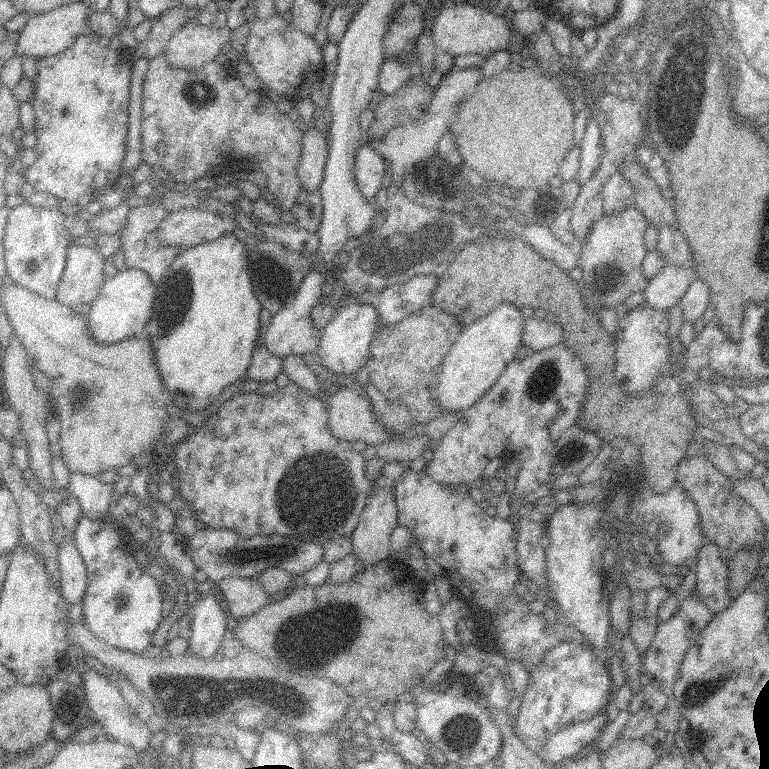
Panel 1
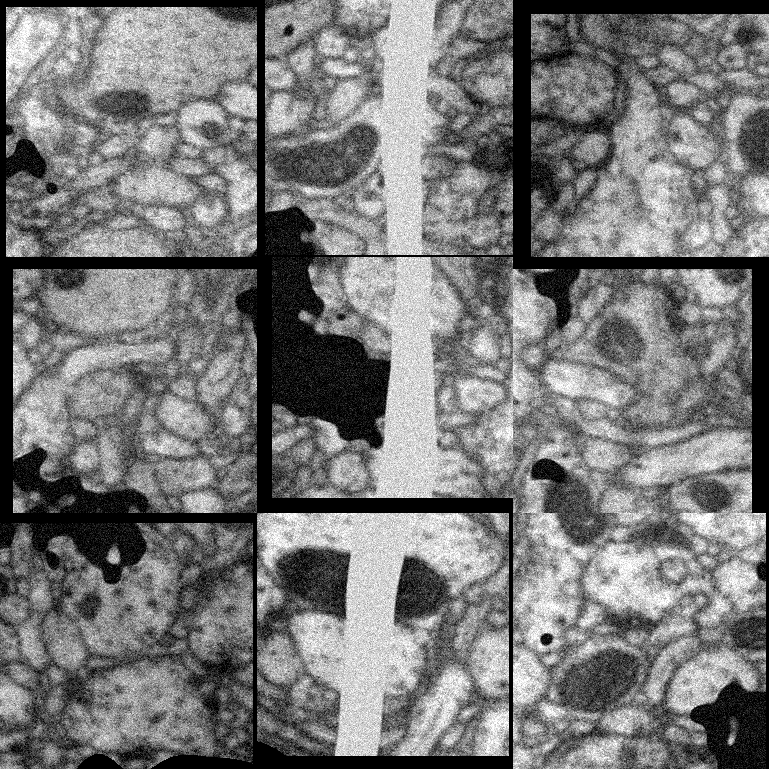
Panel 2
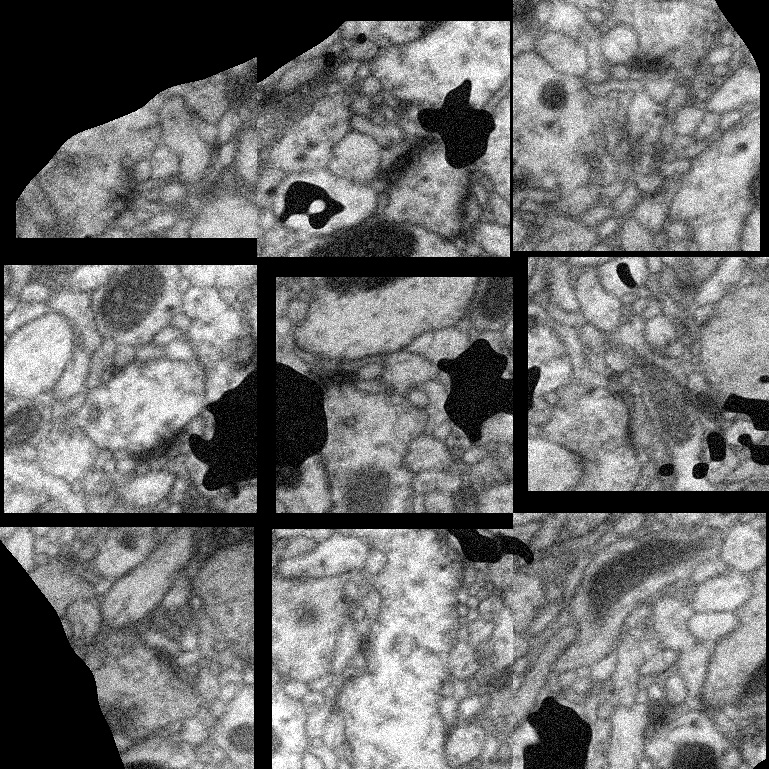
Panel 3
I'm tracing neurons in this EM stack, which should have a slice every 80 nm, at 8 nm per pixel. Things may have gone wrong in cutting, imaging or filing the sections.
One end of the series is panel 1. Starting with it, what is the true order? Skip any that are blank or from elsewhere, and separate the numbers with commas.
1, 3, 2

